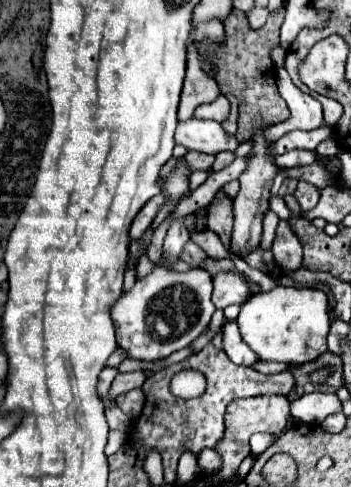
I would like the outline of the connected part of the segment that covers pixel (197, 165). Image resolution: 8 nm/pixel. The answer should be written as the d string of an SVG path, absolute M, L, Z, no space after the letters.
M189 151L183 159L185 159L187 165L191 167L191 171L195 171L195 169L209 171L211 165L213 165L213 161L215 161L213 155L205 155L205 153L199 153L199 151Z

